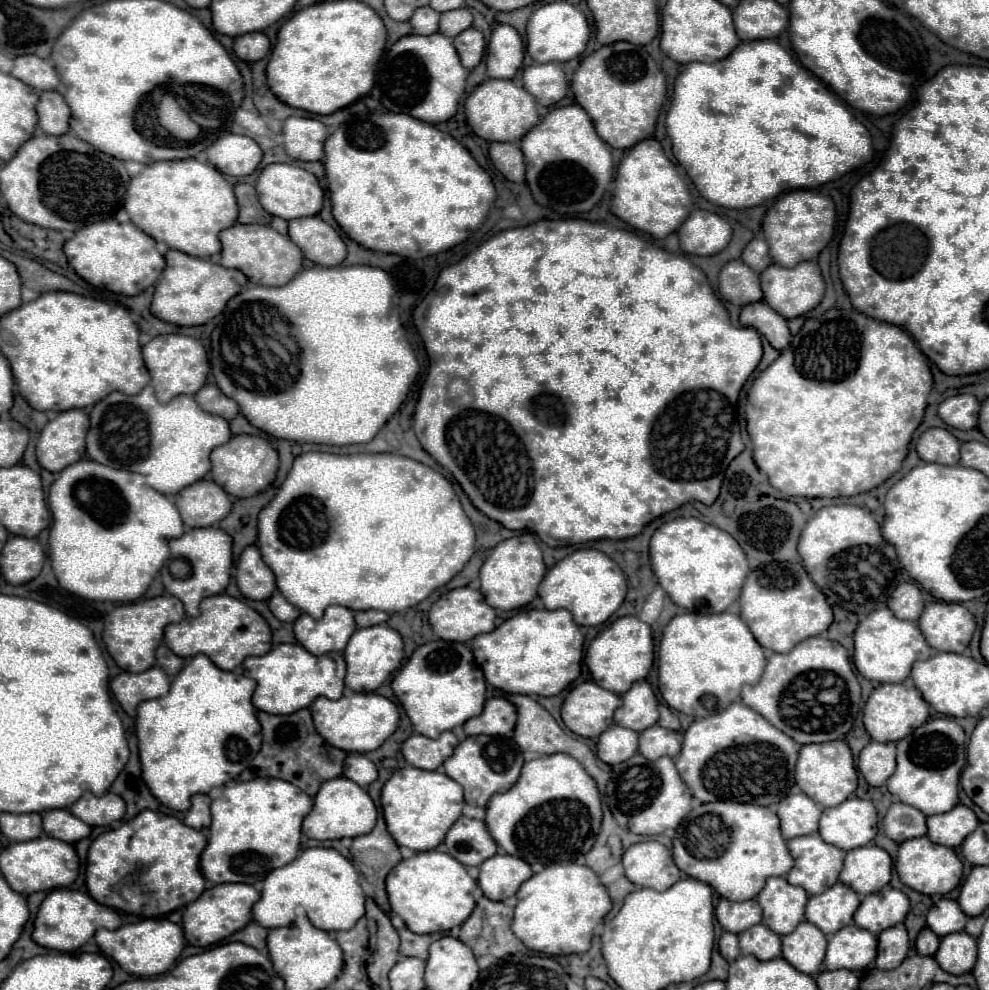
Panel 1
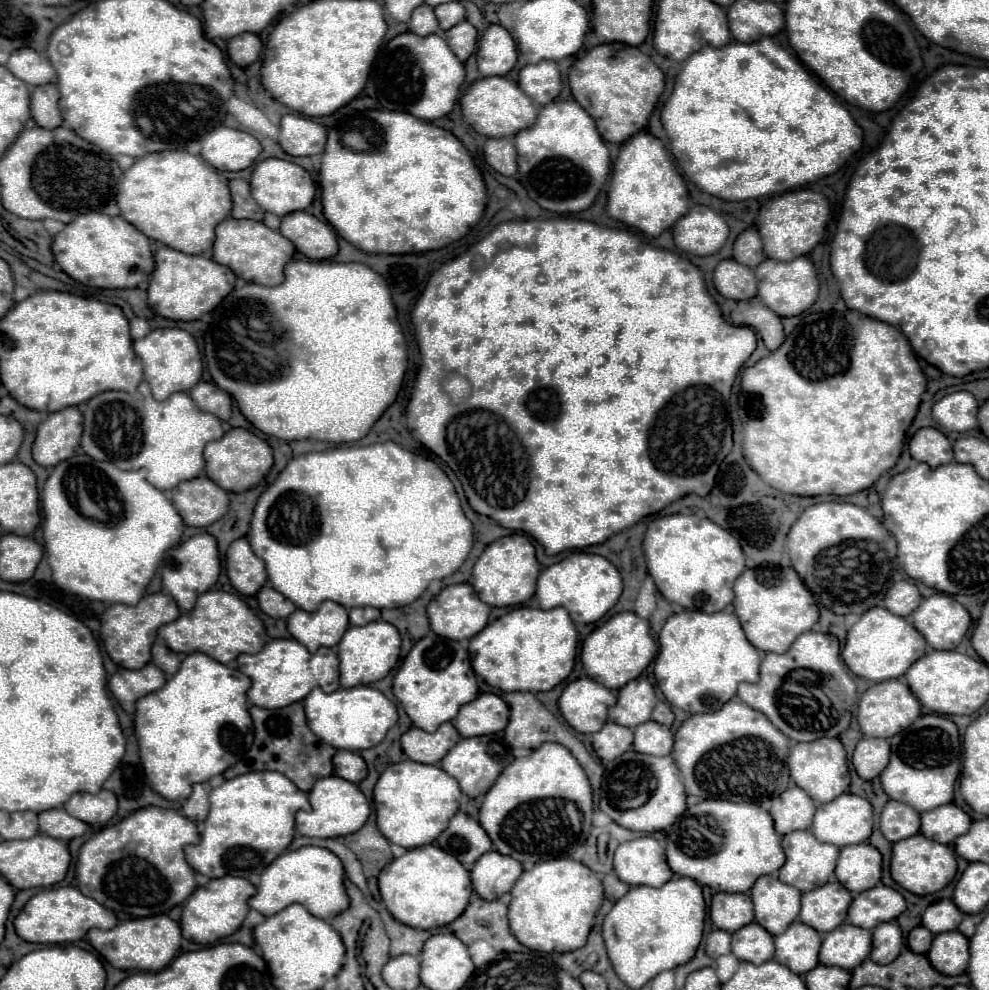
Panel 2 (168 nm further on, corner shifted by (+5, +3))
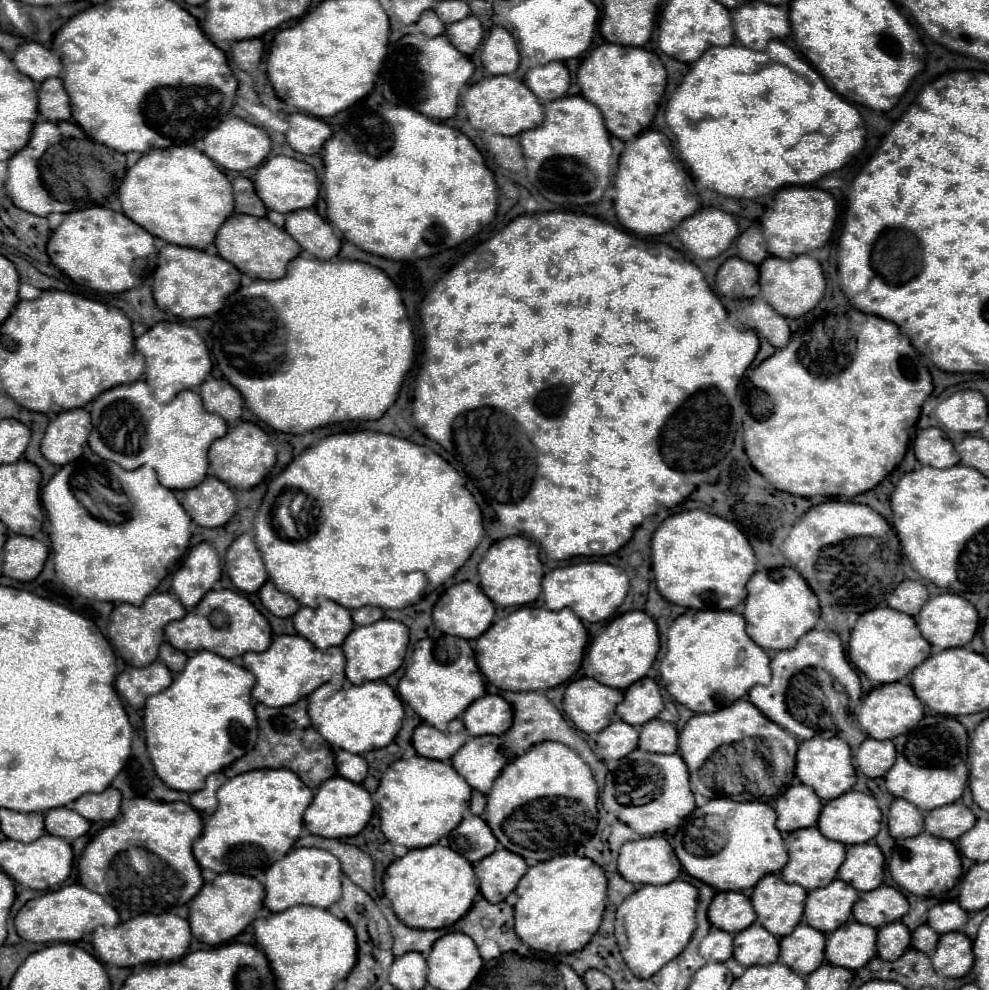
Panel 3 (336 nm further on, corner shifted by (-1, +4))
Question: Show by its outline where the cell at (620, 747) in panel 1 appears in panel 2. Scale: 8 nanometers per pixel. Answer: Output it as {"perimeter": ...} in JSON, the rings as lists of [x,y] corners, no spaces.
{"perimeter":[[[607,722],[593,734],[593,750],[601,760],[615,760],[633,744],[633,730]]]}

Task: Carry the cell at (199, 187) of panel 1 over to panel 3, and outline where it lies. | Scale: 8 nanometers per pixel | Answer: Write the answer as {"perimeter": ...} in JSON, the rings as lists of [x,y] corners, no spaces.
{"perimeter":[[[181,145],[171,149],[151,149],[145,153],[129,171],[125,181],[119,187],[119,199],[123,203],[123,213],[145,227],[151,235],[165,239],[167,243],[205,249],[217,237],[223,221],[231,215],[235,207],[235,197],[231,189],[231,181],[223,171],[217,169],[205,153],[197,151],[193,145]]]}

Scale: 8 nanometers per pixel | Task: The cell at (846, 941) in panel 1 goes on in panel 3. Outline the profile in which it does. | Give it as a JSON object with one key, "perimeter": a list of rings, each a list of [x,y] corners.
{"perimeter":[[[849,921],[827,935],[827,959],[835,965],[859,969],[873,957],[875,949],[877,929],[859,921]]]}

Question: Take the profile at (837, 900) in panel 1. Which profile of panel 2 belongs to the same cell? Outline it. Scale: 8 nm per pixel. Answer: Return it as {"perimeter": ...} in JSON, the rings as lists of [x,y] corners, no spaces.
{"perimeter":[[[837,880],[827,882],[825,886],[803,894],[799,920],[819,930],[819,934],[827,934],[847,918],[851,900],[853,896],[843,884]]]}

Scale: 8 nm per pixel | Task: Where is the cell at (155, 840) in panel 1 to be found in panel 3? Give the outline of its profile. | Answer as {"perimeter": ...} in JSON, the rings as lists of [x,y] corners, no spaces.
{"perimeter":[[[145,797],[131,799],[125,803],[123,821],[103,829],[85,847],[83,859],[79,861],[81,883],[89,891],[95,891],[101,897],[105,897],[105,901],[109,901],[109,905],[113,905],[119,913],[131,913],[131,915],[167,913],[177,905],[189,903],[203,885],[201,867],[193,857],[193,843],[199,839],[201,831],[203,831],[201,815],[197,813],[197,809],[193,809],[183,801],[163,803],[163,801],[149,801]]]}

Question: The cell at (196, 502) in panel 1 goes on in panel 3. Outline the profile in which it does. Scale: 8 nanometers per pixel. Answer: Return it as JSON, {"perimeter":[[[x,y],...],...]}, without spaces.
{"perimeter":[[[207,475],[201,483],[187,487],[183,493],[181,505],[197,525],[217,527],[237,513],[235,493],[213,475]]]}

